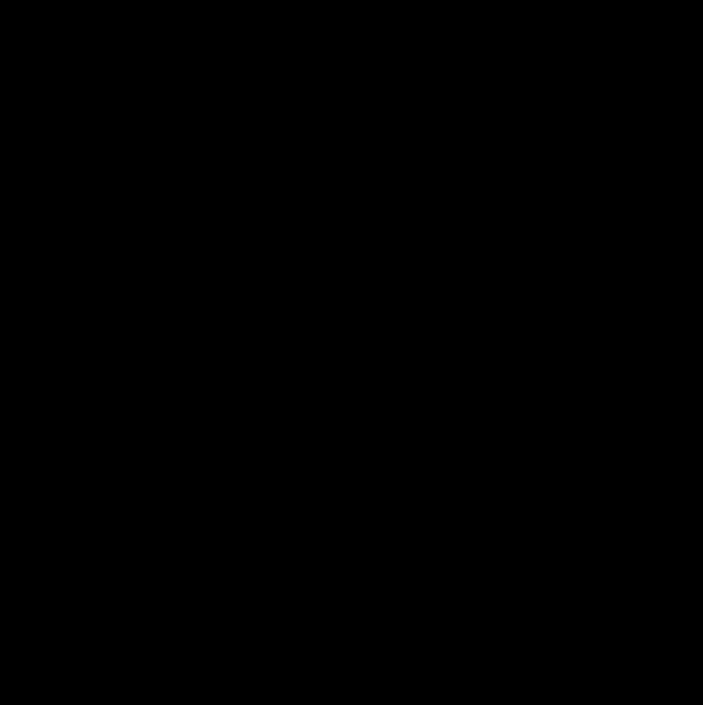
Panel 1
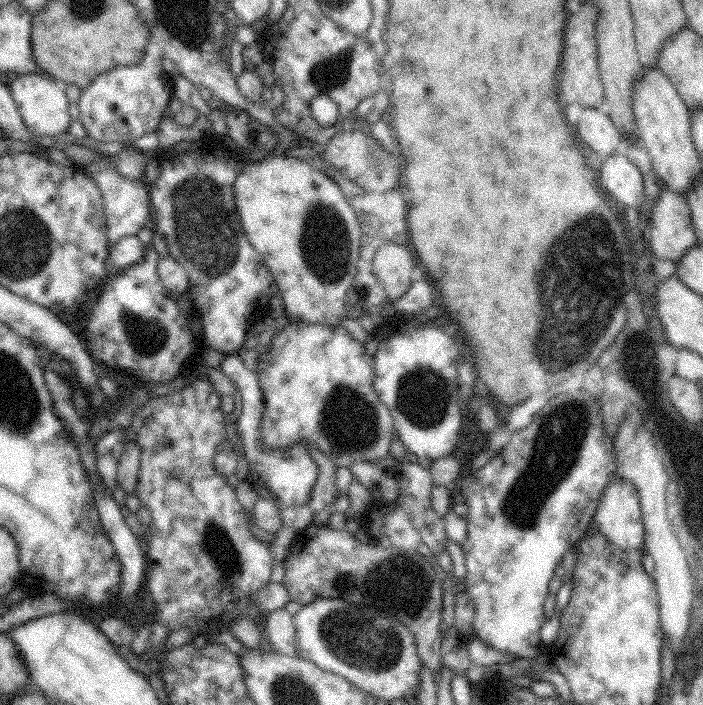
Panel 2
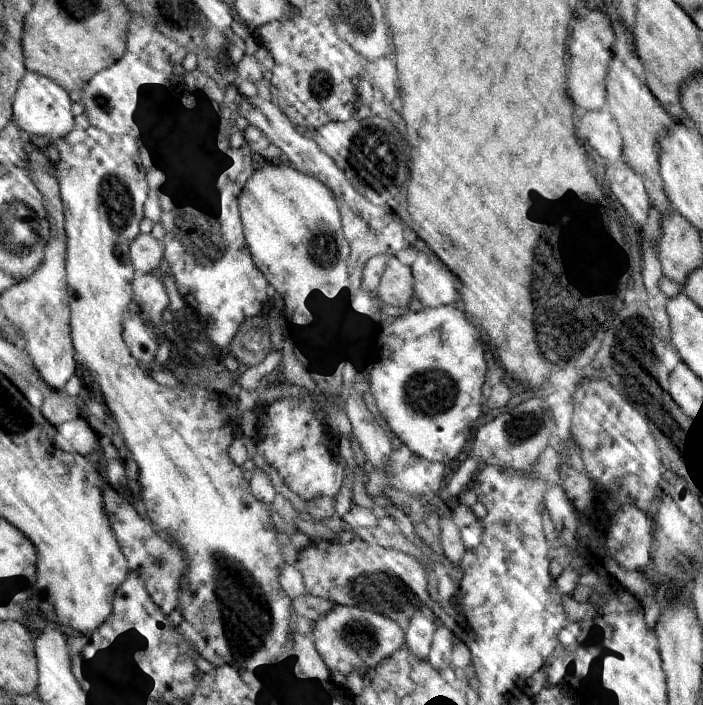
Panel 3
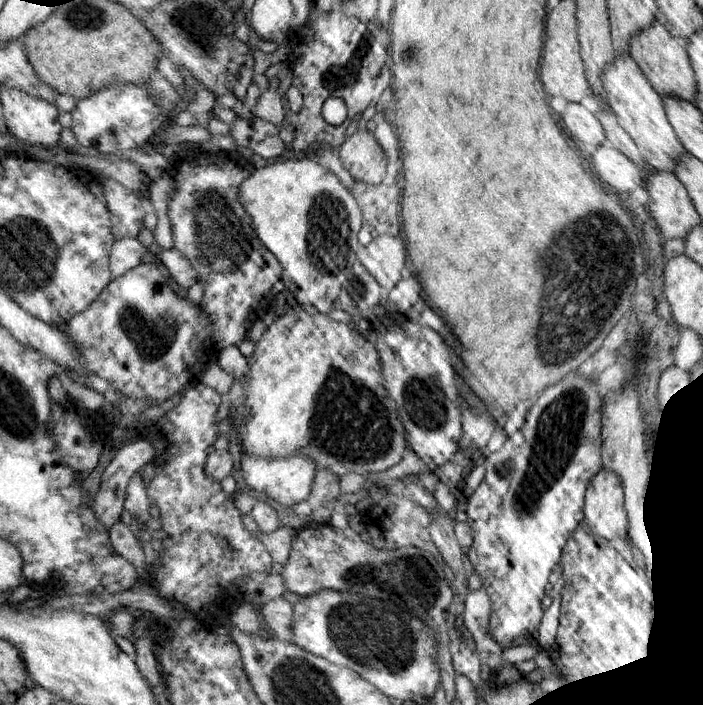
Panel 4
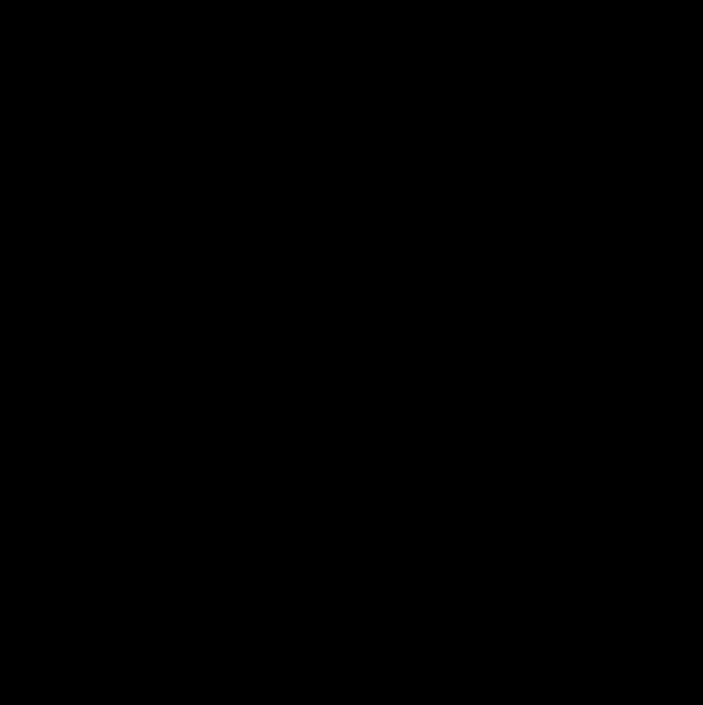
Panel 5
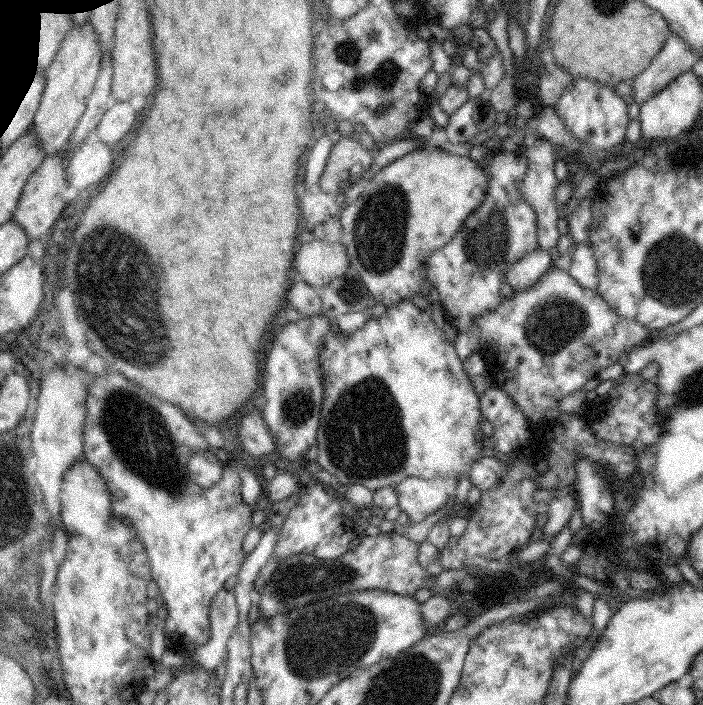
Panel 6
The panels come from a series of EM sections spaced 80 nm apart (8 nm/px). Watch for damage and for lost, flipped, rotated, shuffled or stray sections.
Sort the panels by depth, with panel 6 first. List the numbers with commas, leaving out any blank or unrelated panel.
6, 4, 2, 3

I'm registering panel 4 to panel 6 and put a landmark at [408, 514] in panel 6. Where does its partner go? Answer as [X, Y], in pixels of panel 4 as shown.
[297, 504]

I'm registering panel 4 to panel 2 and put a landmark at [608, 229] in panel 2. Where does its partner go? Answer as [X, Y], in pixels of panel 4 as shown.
[613, 215]

